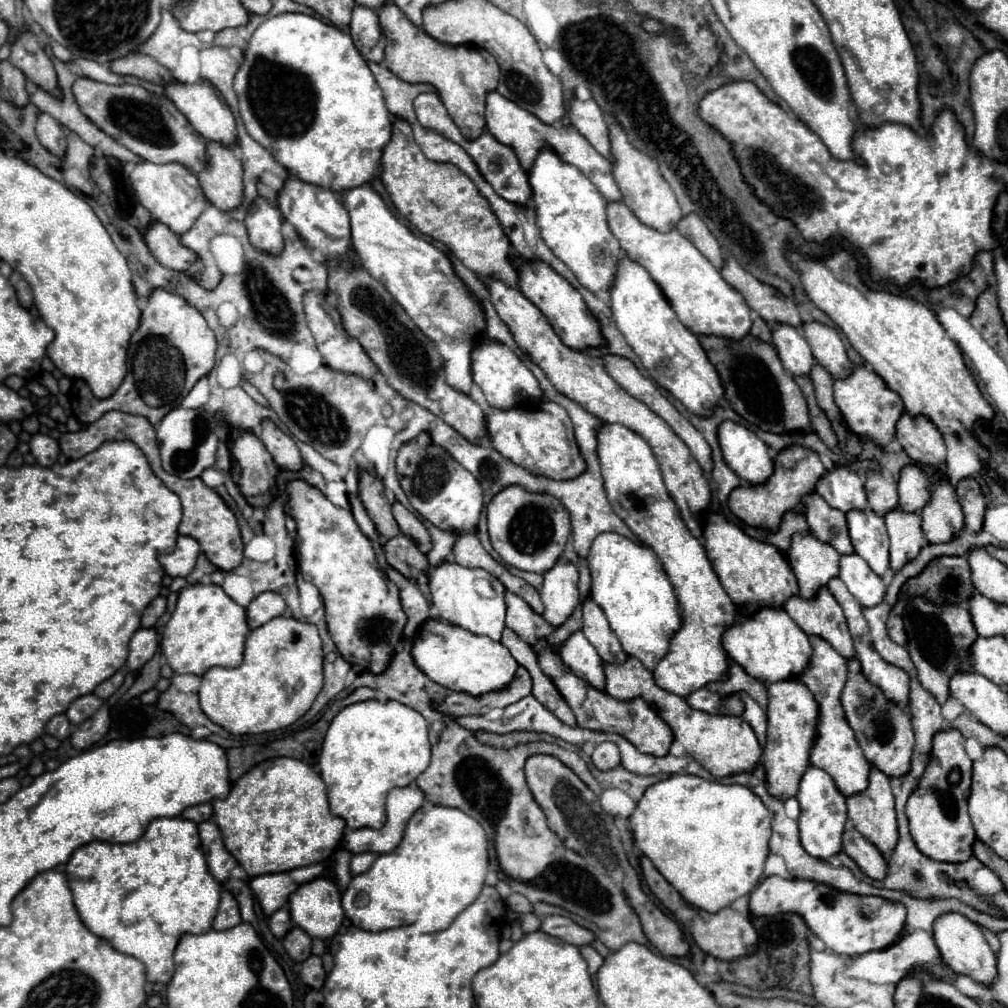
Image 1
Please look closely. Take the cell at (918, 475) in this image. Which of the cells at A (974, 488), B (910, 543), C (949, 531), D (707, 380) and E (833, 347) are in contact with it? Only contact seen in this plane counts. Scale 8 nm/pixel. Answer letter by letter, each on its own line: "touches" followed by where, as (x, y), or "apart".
A: apart
B: touches (907, 512)
C: touches (930, 495)
D: apart
E: apart

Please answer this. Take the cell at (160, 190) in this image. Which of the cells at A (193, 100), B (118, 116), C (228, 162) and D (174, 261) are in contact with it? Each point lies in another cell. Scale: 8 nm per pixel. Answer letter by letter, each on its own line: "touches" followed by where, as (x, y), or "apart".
A: apart
B: touches (172, 162)
C: touches (202, 190)
D: touches (168, 227)

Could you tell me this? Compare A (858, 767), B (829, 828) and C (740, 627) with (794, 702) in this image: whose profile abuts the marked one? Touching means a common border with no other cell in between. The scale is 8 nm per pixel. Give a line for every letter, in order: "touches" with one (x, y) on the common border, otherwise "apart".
A: touches (818, 714)
B: touches (799, 779)
C: touches (782, 680)

